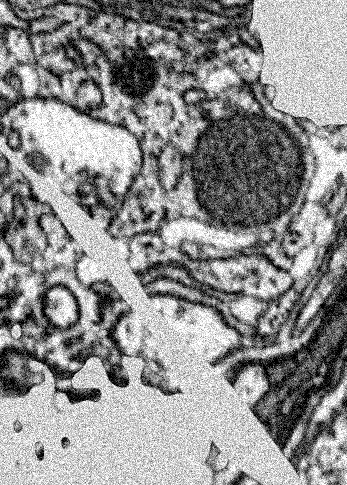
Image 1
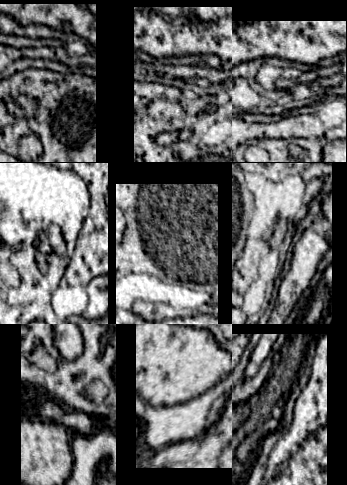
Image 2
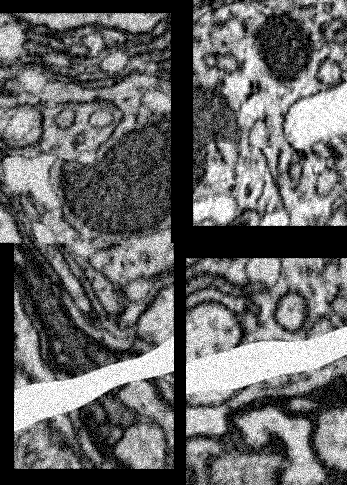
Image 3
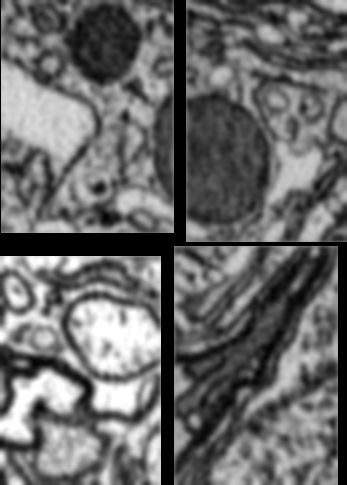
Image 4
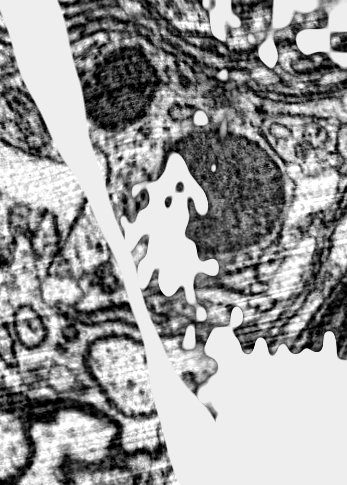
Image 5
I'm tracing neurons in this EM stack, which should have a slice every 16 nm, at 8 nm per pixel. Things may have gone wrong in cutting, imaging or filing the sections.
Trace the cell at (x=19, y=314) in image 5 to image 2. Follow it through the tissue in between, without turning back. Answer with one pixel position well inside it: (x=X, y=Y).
(x=70, y=342)

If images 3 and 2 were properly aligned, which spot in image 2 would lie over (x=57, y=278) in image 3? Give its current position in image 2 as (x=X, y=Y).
(x=274, y=346)

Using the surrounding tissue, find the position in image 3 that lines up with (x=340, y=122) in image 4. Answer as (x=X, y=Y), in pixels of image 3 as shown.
(x=34, y=129)

